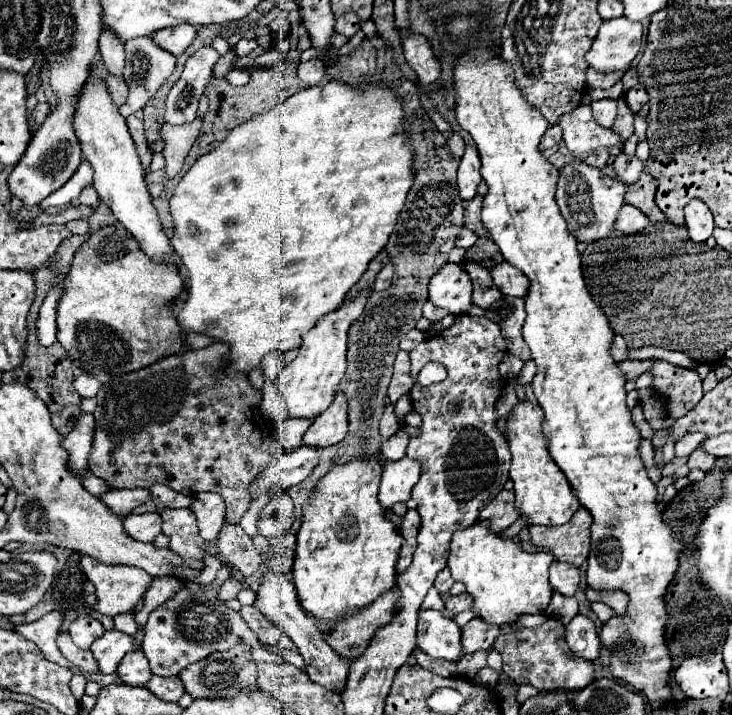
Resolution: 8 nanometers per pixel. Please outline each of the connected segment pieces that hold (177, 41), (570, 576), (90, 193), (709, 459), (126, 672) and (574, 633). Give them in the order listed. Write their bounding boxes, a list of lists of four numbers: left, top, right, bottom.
[[155,24,197,56],[549,562,579,596],[79,186,99,210],[687,450,715,472],[117,650,151,686],[565,614,601,660]]

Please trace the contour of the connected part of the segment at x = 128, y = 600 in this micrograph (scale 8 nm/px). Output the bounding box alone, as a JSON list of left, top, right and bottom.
[81,556,153,616]

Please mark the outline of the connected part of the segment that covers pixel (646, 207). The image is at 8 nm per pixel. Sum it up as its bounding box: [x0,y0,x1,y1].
[625,172,667,224]

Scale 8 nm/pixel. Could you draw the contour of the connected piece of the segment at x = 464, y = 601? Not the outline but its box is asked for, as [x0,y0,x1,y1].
[445,594,473,616]

